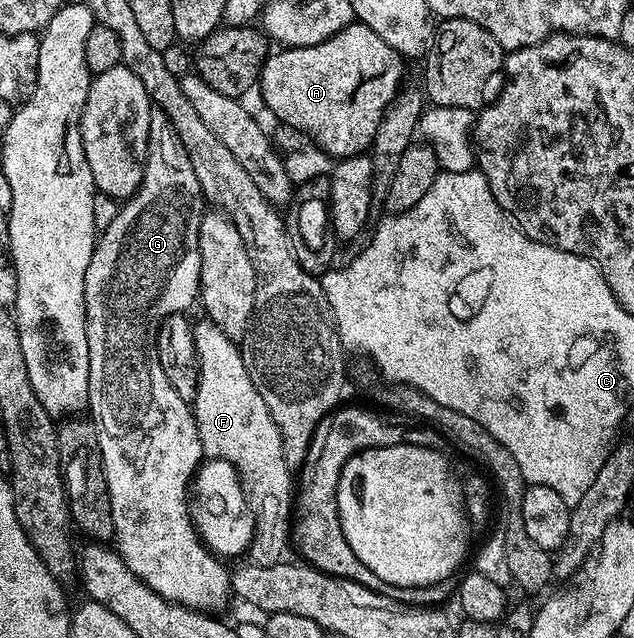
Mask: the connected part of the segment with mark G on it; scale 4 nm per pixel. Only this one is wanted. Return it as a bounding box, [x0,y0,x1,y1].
[84,109,230,612]

